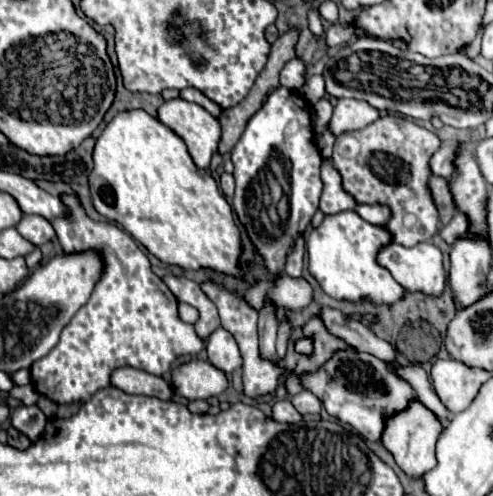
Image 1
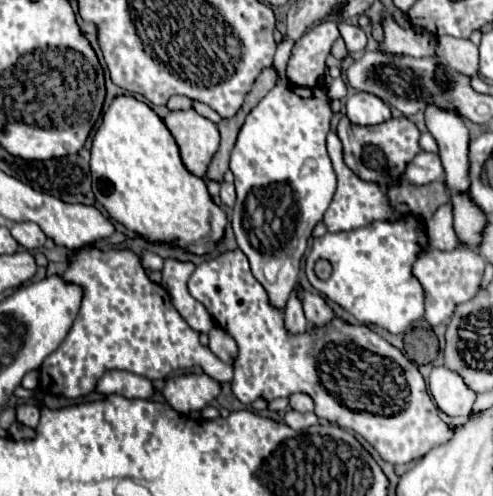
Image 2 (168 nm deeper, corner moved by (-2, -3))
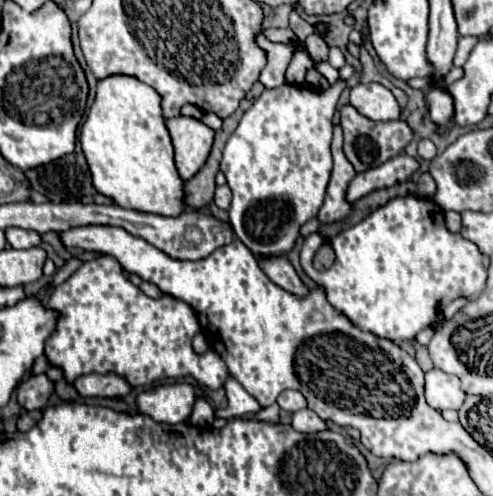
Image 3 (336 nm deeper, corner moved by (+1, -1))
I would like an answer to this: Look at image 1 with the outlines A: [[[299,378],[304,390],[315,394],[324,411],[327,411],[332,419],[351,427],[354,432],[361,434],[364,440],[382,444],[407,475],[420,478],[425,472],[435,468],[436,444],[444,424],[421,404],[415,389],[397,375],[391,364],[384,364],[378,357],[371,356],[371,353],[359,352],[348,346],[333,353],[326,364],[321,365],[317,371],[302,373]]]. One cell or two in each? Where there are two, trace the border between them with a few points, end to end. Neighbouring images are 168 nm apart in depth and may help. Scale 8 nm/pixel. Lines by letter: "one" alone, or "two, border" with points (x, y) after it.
A: two, border (417, 400), (414, 400), (406, 409), (396, 412), (386, 420), (381, 437), (382, 443)

